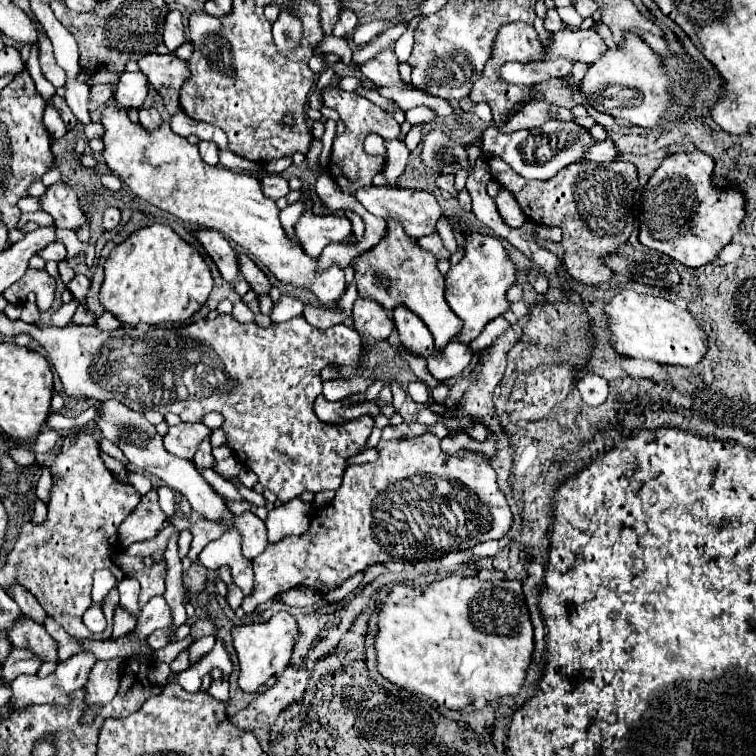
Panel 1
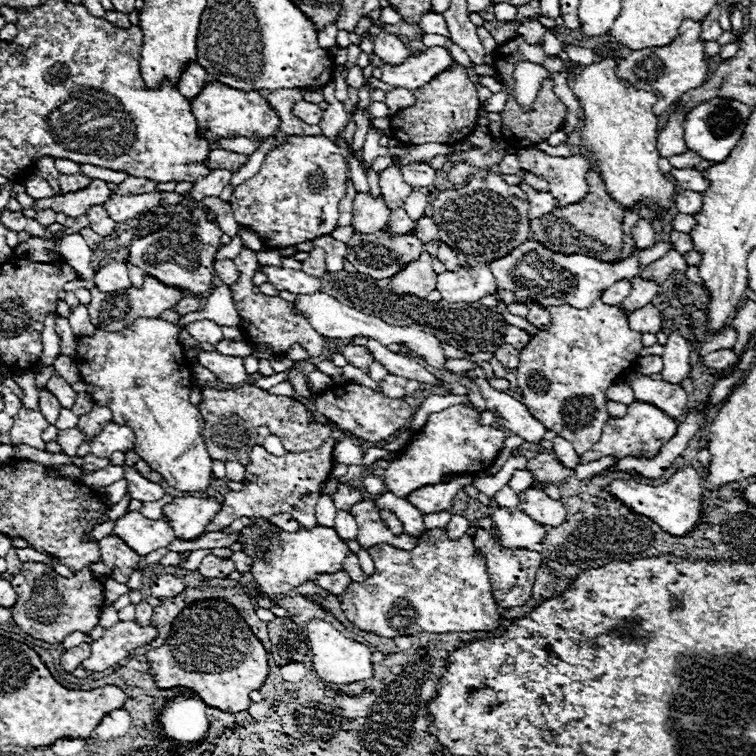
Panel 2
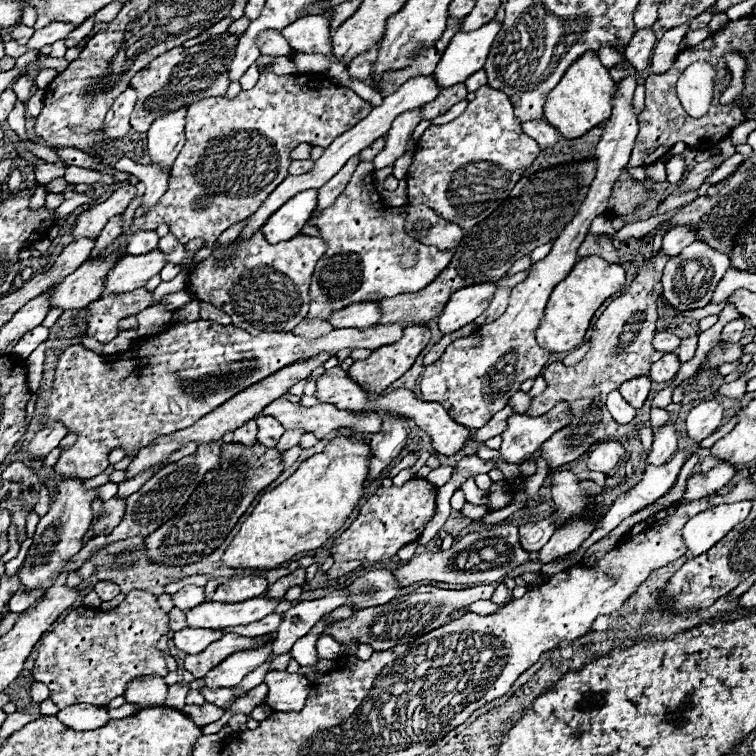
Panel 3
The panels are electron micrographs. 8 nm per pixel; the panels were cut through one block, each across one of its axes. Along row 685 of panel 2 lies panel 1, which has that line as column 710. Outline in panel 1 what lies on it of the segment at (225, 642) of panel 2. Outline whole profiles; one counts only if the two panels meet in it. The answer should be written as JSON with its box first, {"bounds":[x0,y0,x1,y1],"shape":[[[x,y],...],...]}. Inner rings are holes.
{"bounds":[640,152,746,268],"shape":[[[678,152],[670,154],[660,168],[652,174],[648,184],[644,186],[642,200],[640,200],[640,242],[652,250],[658,250],[678,262],[682,262],[688,268],[698,268],[708,262],[714,262],[722,248],[732,240],[732,236],[738,232],[744,216],[746,216],[746,196],[736,186],[724,186],[718,188],[714,180],[714,158],[704,152]]]}

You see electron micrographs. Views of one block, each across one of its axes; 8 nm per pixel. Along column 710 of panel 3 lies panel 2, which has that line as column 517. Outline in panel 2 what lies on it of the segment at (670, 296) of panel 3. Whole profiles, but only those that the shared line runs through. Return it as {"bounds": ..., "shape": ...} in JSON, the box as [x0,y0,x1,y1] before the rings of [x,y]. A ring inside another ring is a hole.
{"bounds":[488,240,670,308],"shape":[[[528,240],[526,244],[522,244],[522,248],[516,248],[514,252],[510,252],[510,256],[504,256],[502,260],[496,260],[494,264],[488,264],[488,266],[494,272],[494,278],[498,280],[498,288],[514,288],[514,292],[518,292],[518,302],[536,300],[538,304],[546,308],[558,306],[558,304],[574,304],[576,308],[588,308],[594,302],[594,298],[602,296],[602,290],[610,288],[620,278],[632,280],[634,276],[642,272],[644,266],[666,256],[668,250],[670,250],[670,242],[658,242],[652,248],[646,248],[634,256],[628,256],[620,264],[610,264],[610,262],[588,258],[584,254],[562,256],[562,254],[550,252],[548,248],[542,248],[542,244],[534,240]]]}

